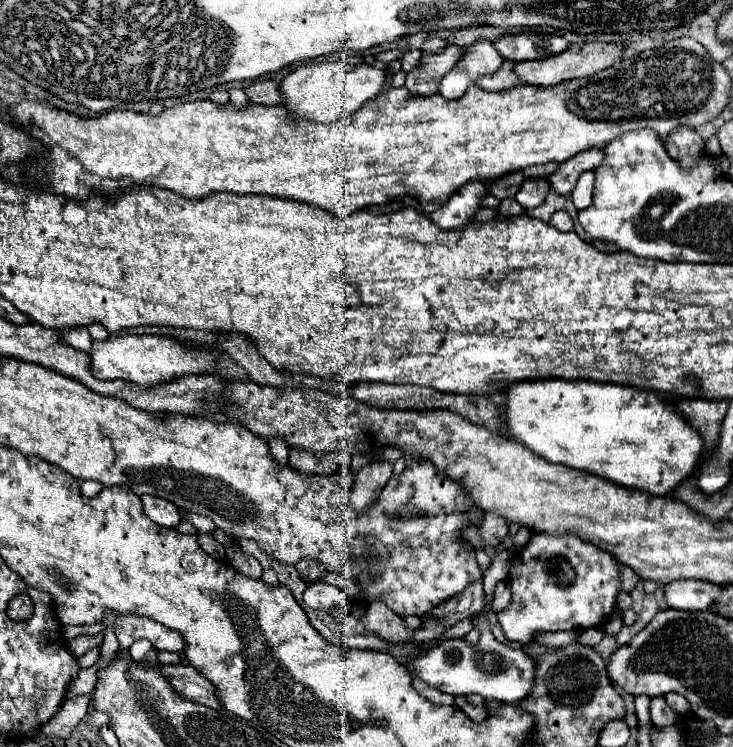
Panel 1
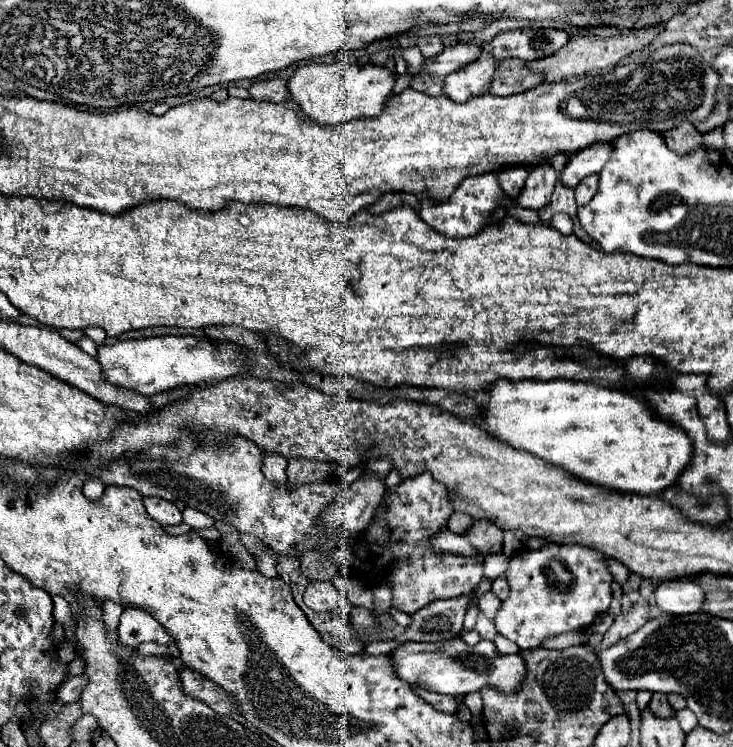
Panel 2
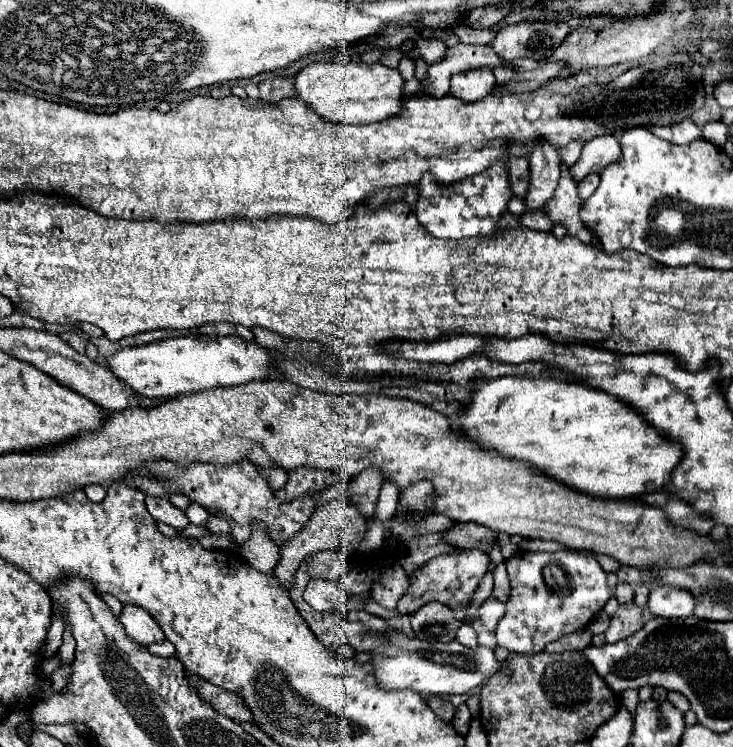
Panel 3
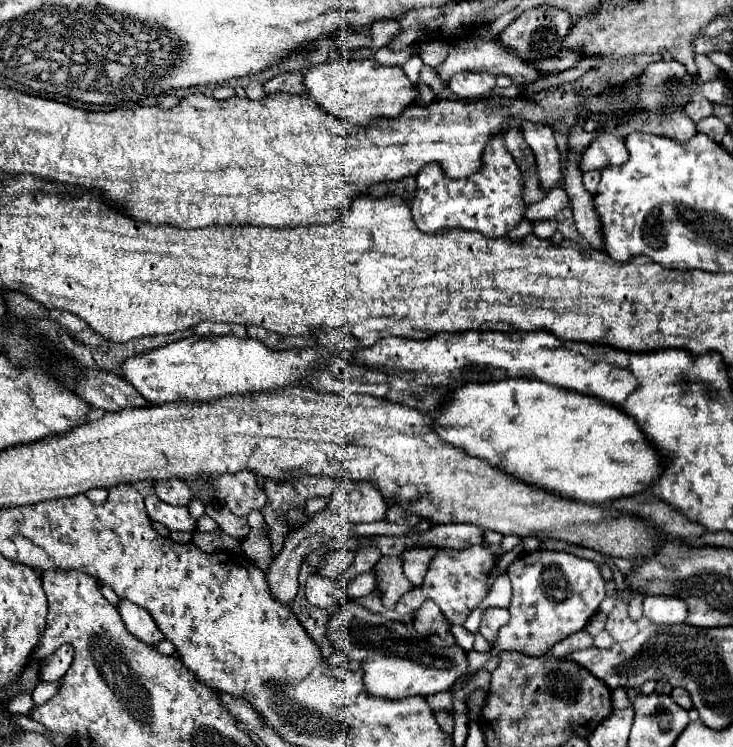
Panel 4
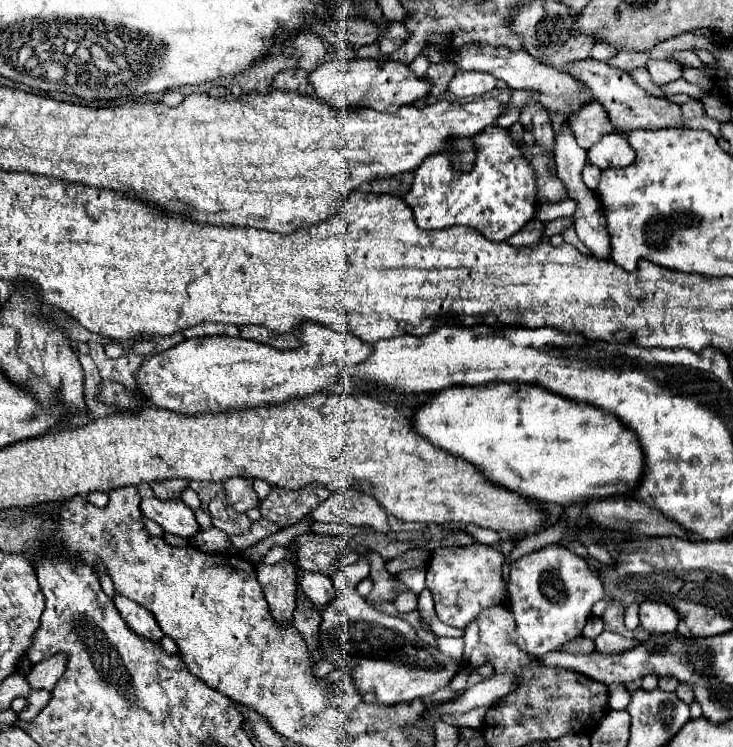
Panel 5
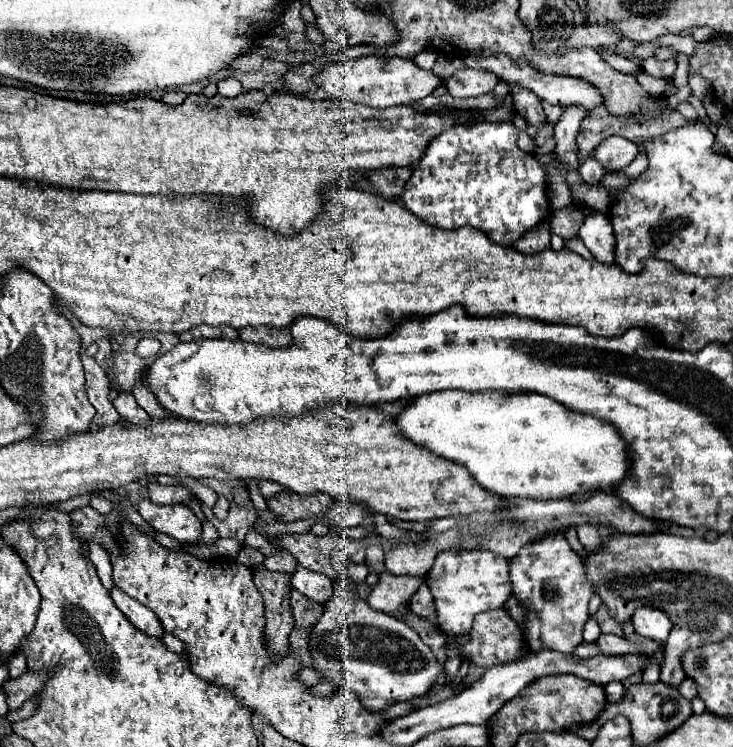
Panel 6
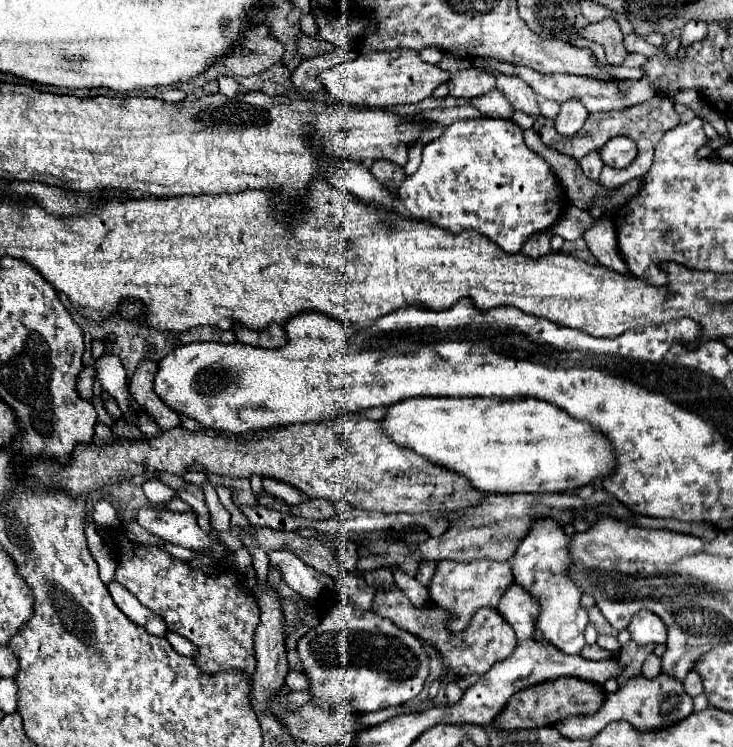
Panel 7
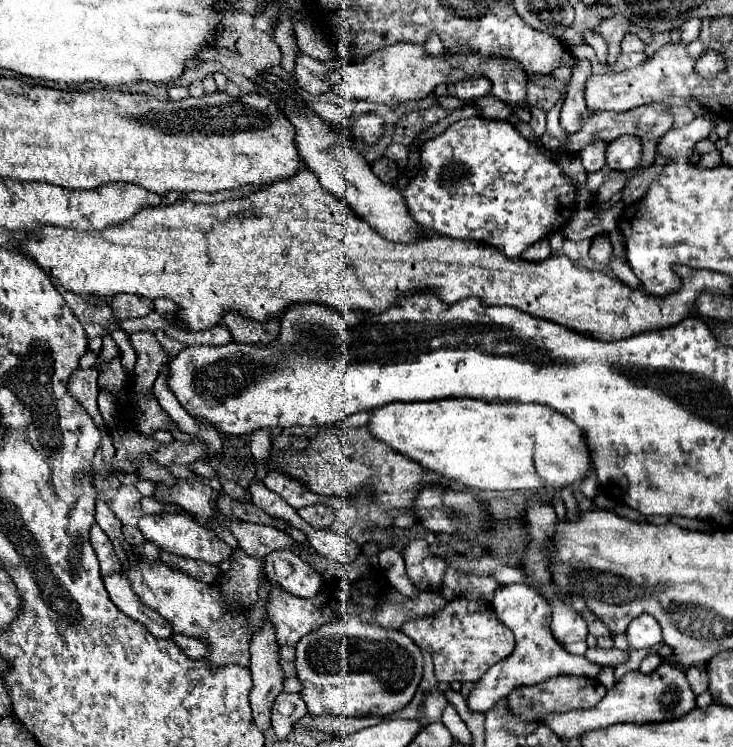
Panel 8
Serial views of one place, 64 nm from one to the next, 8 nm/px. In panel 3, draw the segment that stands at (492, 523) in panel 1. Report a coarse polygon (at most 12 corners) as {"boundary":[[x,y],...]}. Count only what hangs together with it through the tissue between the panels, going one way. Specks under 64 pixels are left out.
{"boundary":[[466,522],[444,530],[454,548],[484,550],[504,562],[490,528]]}

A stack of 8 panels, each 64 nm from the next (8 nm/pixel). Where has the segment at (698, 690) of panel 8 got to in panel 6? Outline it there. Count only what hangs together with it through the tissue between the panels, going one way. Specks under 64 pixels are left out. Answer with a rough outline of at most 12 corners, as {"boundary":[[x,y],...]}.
{"boundary":[[692,678],[678,686],[680,694],[688,700],[698,694],[698,686]]}

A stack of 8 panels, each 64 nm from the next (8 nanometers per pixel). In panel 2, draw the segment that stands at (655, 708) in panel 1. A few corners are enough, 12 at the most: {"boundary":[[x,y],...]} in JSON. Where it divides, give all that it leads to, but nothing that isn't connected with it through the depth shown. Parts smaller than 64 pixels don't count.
{"boundary":[[664,692],[652,696],[652,710],[670,716],[670,704]]}

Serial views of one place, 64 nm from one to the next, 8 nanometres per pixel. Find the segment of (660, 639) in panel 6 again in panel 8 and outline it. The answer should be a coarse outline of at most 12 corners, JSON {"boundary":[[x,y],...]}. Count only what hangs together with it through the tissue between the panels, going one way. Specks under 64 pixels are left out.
{"boundary":[[644,614],[626,630],[630,648],[662,642],[660,624]]}

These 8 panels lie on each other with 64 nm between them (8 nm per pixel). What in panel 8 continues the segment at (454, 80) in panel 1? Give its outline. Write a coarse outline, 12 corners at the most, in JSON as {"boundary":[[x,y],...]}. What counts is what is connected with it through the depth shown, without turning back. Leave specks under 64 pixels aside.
{"boundary":[[484,76],[448,86],[448,96],[474,102],[490,92]]}

